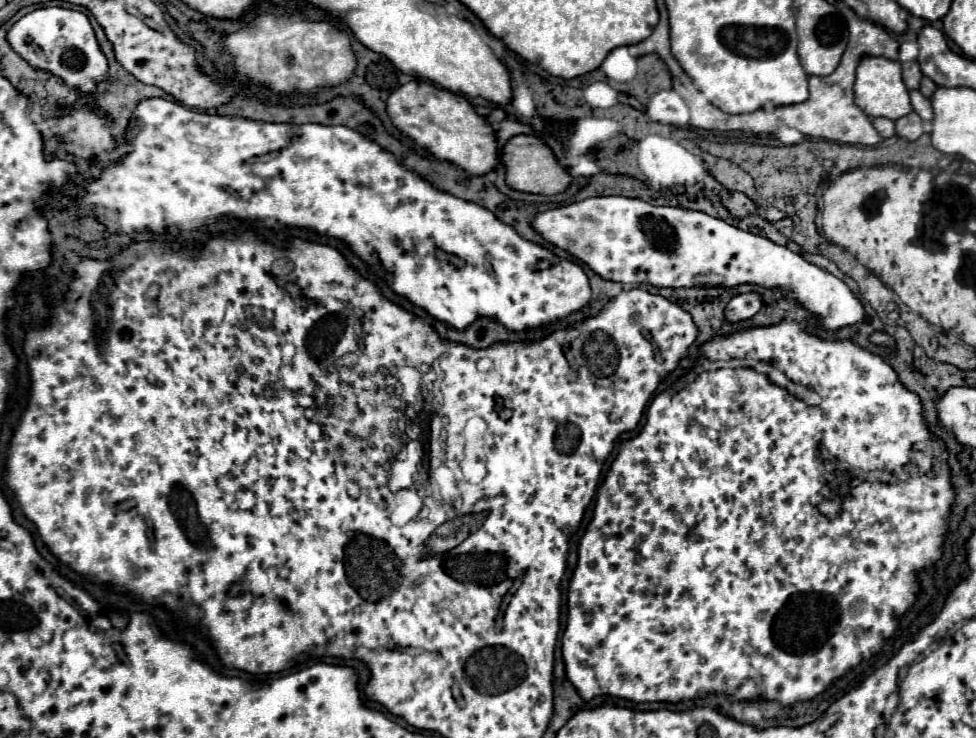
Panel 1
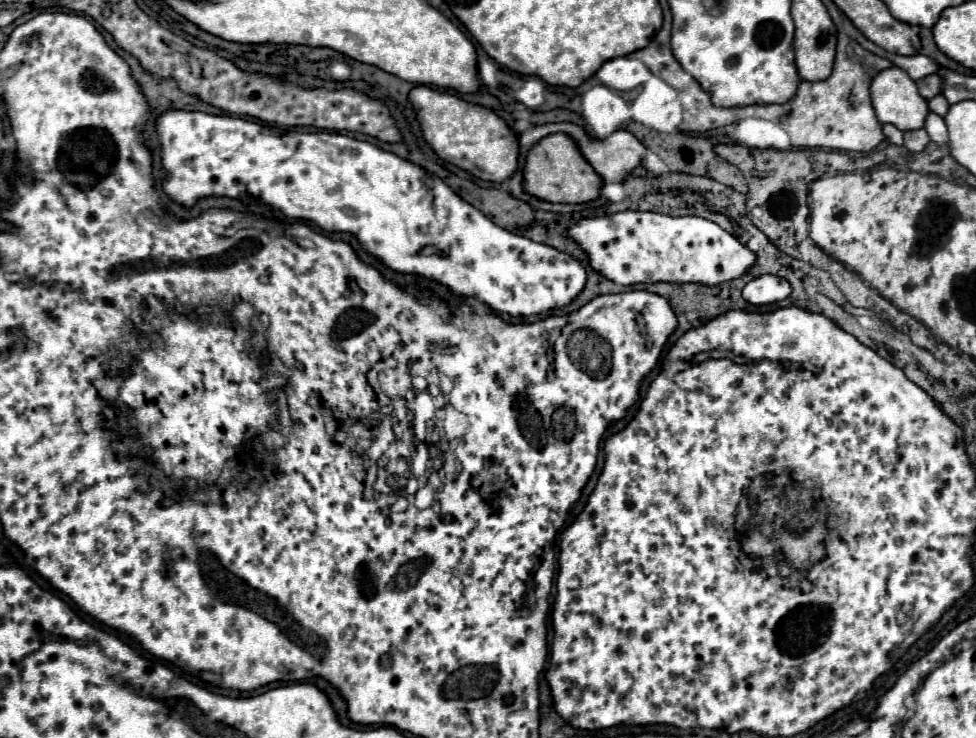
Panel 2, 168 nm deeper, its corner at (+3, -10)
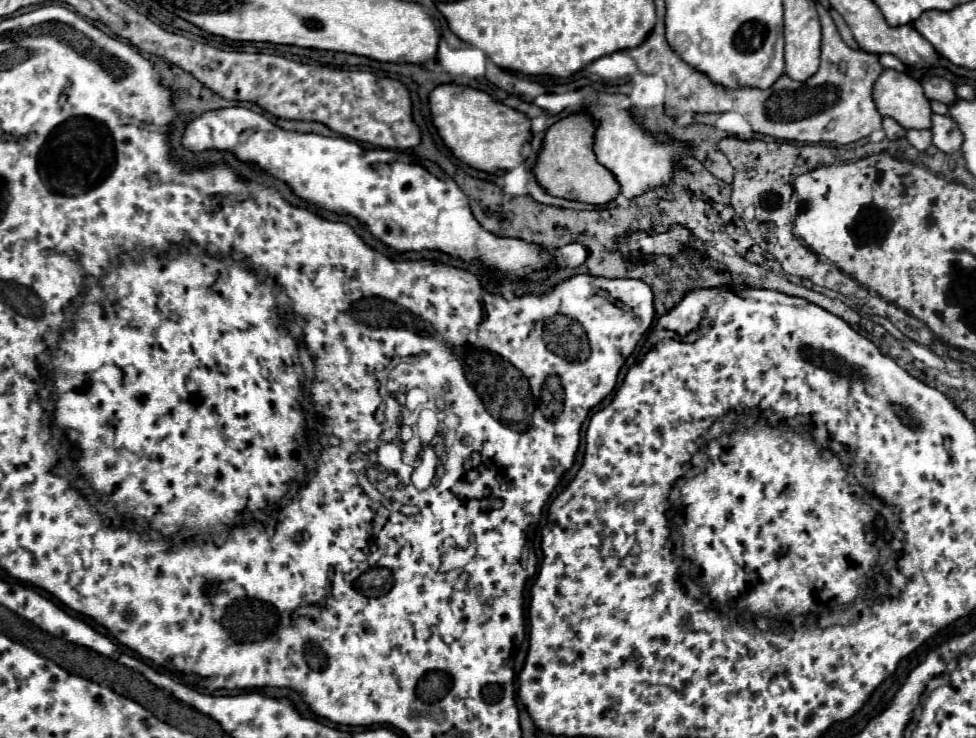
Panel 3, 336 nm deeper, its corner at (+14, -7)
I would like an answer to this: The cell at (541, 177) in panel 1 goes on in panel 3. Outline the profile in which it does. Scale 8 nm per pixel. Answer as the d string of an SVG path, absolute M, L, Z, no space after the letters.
M585 114L567 116L555 122L547 130L541 152L533 166L533 174L539 186L547 194L557 198L579 200L587 204L611 202L617 196L617 180L607 168L601 168L601 164L597 164L591 144L593 144L593 120L589 120Z

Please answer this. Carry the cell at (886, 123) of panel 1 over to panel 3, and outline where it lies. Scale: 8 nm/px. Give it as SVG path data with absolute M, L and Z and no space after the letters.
M883 118L883 130L889 140L899 140L905 136L905 128L899 126L893 118Z

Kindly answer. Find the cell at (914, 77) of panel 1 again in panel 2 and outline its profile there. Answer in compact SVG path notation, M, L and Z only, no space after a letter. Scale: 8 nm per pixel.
M928 75L918 81L918 91L924 99L932 99L942 93L942 79L938 75Z

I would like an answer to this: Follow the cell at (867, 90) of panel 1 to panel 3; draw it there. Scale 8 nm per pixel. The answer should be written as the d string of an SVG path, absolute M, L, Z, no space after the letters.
M883 70L873 84L873 102L881 116L889 116L903 128L929 128L929 100L919 80L905 72Z

